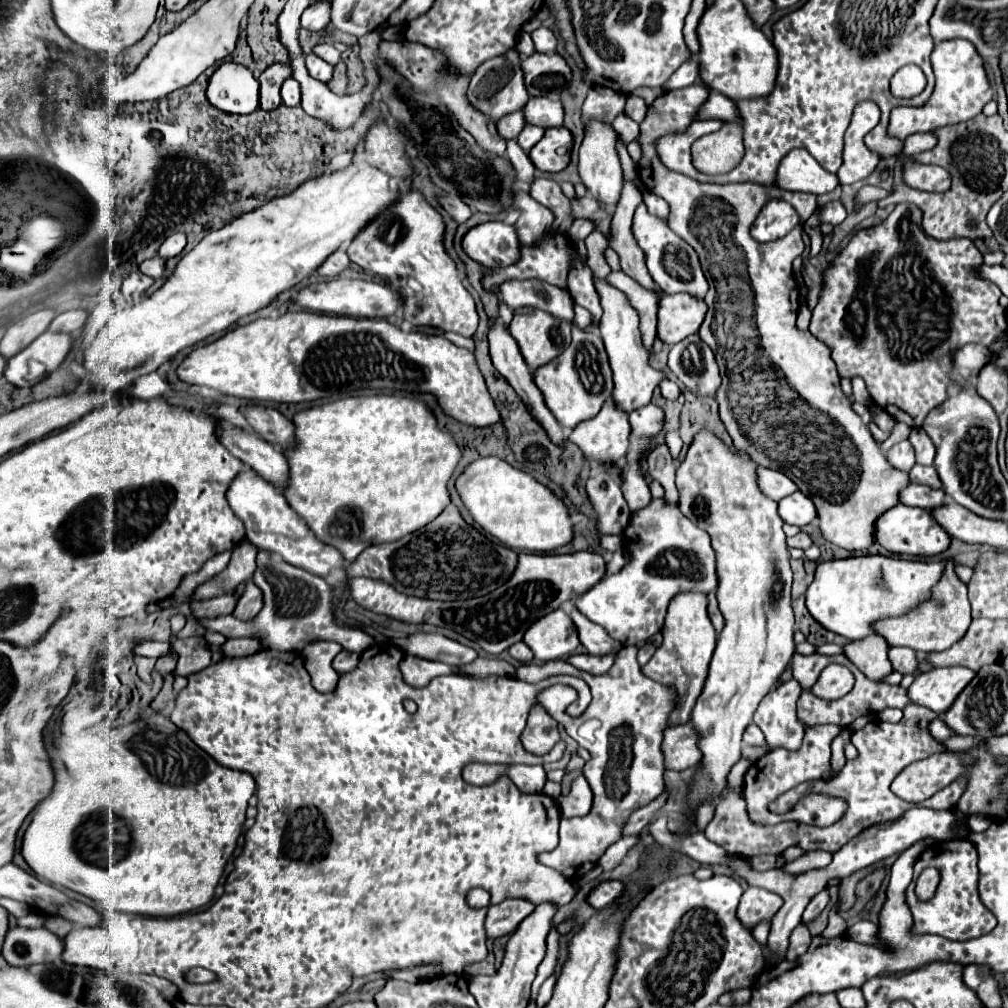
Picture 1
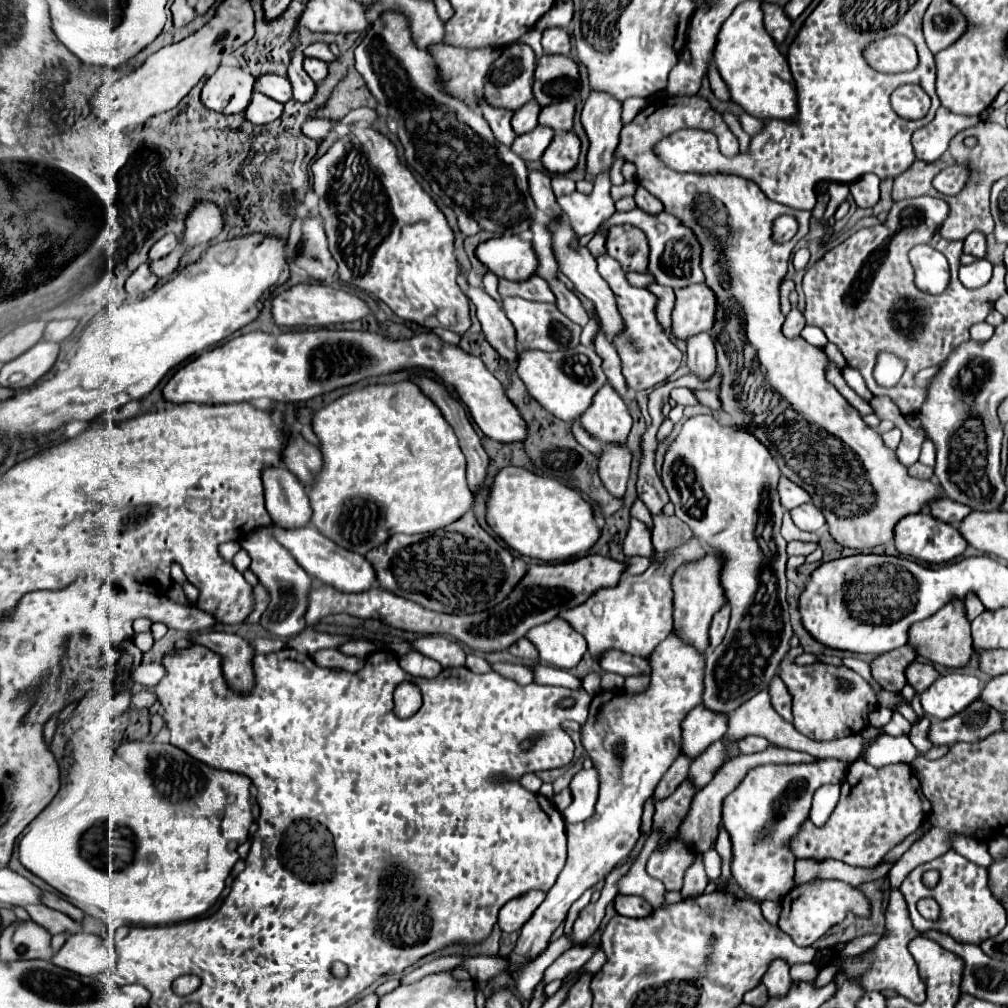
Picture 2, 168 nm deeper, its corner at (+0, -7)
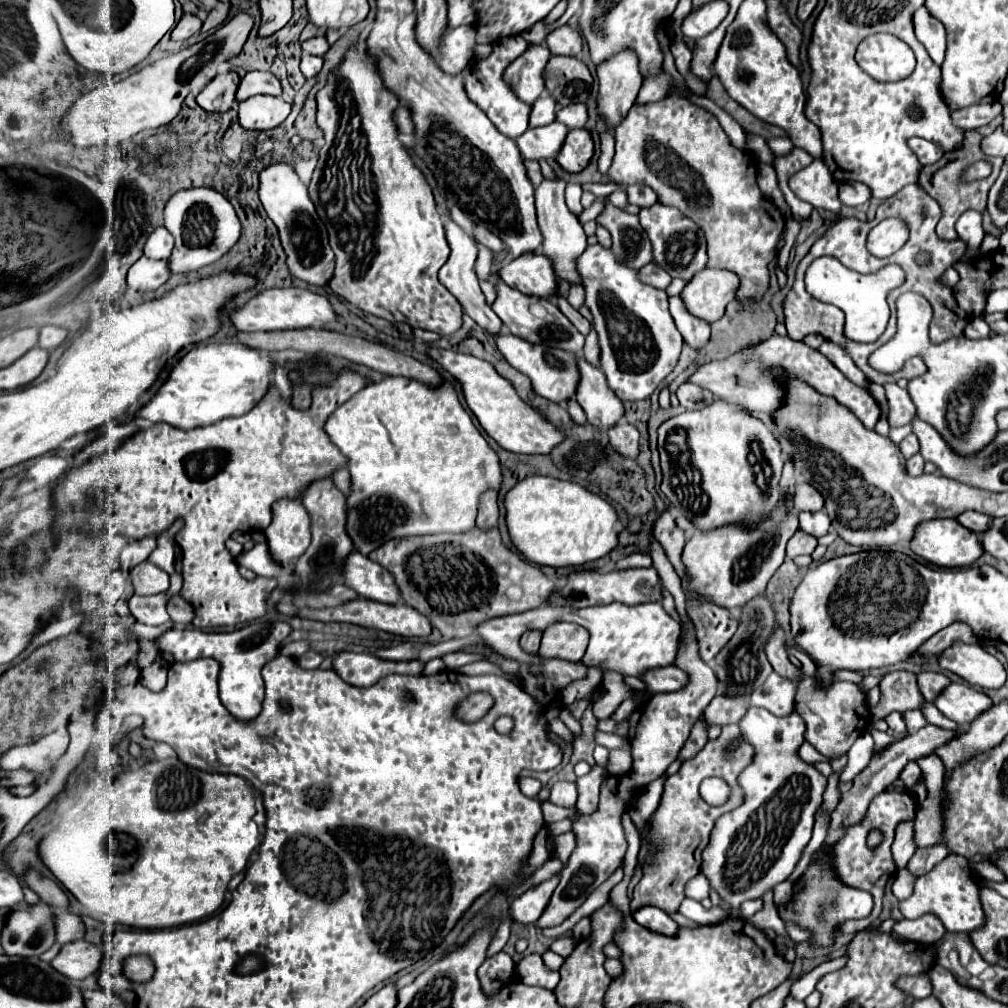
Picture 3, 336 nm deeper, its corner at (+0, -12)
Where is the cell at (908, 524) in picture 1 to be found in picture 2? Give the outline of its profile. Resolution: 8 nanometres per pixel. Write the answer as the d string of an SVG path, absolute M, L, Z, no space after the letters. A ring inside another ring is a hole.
M917 512L917 514L905 516L897 522L897 526L895 526L895 548L901 554L911 556L915 560L929 562L929 564L941 564L941 562L949 562L955 556L963 554L963 550L967 548L967 542L955 526L941 522L941 520L933 518L931 514Z

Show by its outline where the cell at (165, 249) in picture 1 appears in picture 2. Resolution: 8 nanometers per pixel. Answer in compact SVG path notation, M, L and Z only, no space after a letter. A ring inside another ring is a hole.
M165 234L165 236L149 250L149 258L151 258L151 260L159 260L159 258L171 254L171 250L175 250L177 244L179 244L179 240L177 240L175 234Z

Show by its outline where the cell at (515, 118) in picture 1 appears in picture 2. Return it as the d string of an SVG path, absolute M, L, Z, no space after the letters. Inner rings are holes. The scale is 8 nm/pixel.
M531 100L527 106L519 108L519 110L513 114L513 118L511 118L511 128L513 128L513 132L515 132L517 136L531 132L531 130L537 126L539 110L541 110L541 106L539 106L535 100Z

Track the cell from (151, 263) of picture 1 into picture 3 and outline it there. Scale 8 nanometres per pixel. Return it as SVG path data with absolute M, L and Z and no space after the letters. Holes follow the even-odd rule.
M211 187L181 189L165 203L165 227L175 237L171 273L187 273L219 261L241 237L241 221L229 199Z

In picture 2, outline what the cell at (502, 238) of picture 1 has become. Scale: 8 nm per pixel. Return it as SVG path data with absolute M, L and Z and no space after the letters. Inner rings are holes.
M499 236L487 242L481 242L475 254L495 276L507 278L507 280L527 280L537 268L537 256L531 250L531 242L525 242L519 236Z

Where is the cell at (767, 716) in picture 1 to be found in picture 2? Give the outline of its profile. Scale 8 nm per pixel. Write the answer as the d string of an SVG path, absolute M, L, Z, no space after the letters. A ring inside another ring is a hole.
M775 676L775 678L771 680L769 694L771 694L771 706L775 708L775 712L777 712L785 722L793 722L793 714L791 714L791 694L789 694L787 686L783 684L783 680L781 680L779 676Z

